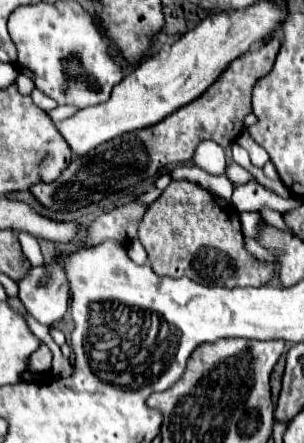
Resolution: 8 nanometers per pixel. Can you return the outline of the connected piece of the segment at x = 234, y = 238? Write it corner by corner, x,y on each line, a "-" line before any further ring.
174,180
162,196
150,204
140,228
140,242
148,252
150,266
158,276
190,278
204,286
262,286
272,280
274,264
260,264
244,250
238,214
210,190
186,180

